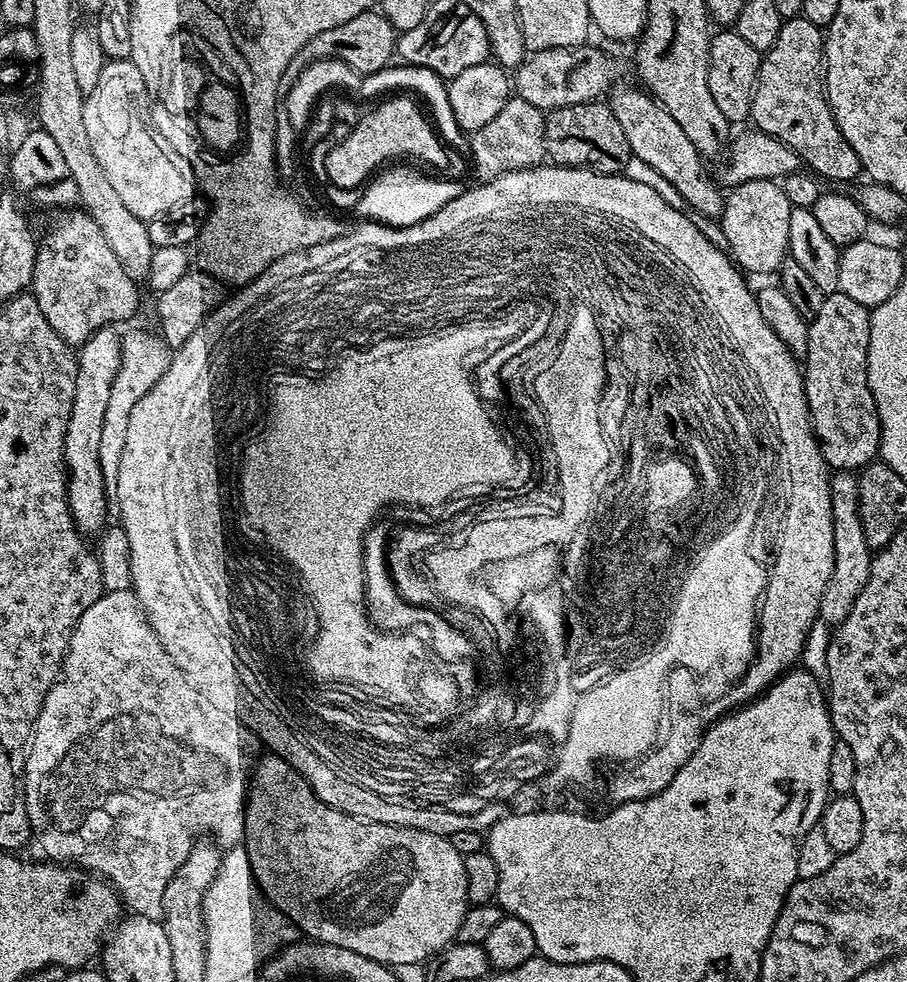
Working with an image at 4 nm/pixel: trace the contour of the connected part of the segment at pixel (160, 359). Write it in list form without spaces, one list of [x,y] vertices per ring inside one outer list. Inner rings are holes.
[[[155,331],[124,332],[120,341],[120,365],[118,374],[110,386],[110,402],[106,410],[106,426],[102,426],[102,443],[98,446],[98,462],[102,466],[102,478],[108,486],[118,482],[118,465],[126,443],[126,425],[130,422],[130,410],[134,410],[138,398],[166,374],[172,361],[173,349]]]

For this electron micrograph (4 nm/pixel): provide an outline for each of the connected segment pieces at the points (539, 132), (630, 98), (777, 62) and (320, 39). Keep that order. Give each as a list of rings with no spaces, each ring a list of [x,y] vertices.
[[[512,94],[486,126],[473,131],[470,136],[472,154],[470,163],[476,167],[481,181],[493,180],[507,172],[535,168],[545,163],[548,151],[546,150],[546,126],[544,125],[545,109],[530,106],[518,95]]]
[[[616,86],[611,89],[610,107],[614,118],[618,118],[618,123],[622,125],[622,131],[626,134],[626,142],[630,142],[633,156],[642,158],[642,162],[654,166],[654,170],[658,170],[658,174],[662,174],[662,178],[666,178],[666,182],[670,182],[674,190],[682,194],[684,204],[693,213],[701,212],[704,216],[719,217],[724,210],[725,193],[720,192],[719,183],[716,185],[708,177],[708,172],[704,169],[705,157],[701,156],[694,142],[686,138],[682,126],[678,126],[678,122],[674,122],[674,118],[670,118],[668,111],[647,91],[639,92],[636,88],[620,87]]]
[[[804,16],[785,19],[778,30],[778,42],[763,53],[750,120],[759,131],[790,146],[817,177],[825,181],[852,180],[861,175],[862,169],[854,146],[838,130],[838,122],[828,104],[824,87],[824,37],[825,33]]]
[[[363,12],[358,14],[358,18],[350,18],[350,22],[342,22],[342,26],[334,26],[334,30],[314,34],[314,38],[310,38],[310,42],[306,42],[306,46],[302,46],[294,58],[290,58],[290,66],[286,66],[286,74],[282,74],[282,85],[291,86],[300,77],[300,71],[315,60],[341,60],[361,74],[377,72],[393,63],[397,39],[396,27],[384,17],[383,12]]]

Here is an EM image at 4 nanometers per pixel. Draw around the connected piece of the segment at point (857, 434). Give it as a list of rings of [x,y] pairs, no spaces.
[[[842,291],[827,293],[822,302],[822,310],[818,310],[818,318],[811,320],[808,325],[808,352],[802,357],[802,375],[812,429],[816,441],[820,443],[824,460],[832,470],[855,473],[867,468],[880,454],[880,419],[868,381],[869,342],[869,309],[854,302]]]

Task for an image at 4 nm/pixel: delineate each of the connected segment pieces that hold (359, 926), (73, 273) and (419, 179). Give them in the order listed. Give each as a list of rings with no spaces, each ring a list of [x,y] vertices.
[[[264,754],[257,764],[255,761],[254,771],[250,776],[250,791],[244,806],[242,847],[248,851],[256,885],[283,916],[287,916],[303,935],[304,932],[308,935],[305,937],[309,941],[330,946],[342,946],[346,950],[354,950],[354,954],[362,954],[362,958],[370,958],[379,964],[389,966],[398,964],[423,965],[428,959],[456,940],[458,926],[462,926],[462,918],[470,906],[464,857],[458,850],[454,850],[449,837],[426,834],[422,830],[410,830],[389,824],[372,824],[368,820],[360,820],[357,816],[348,816],[345,812],[339,812],[337,808],[326,806],[326,802],[319,800],[310,790],[308,783],[280,756]]]
[[[65,211],[53,222],[52,229],[39,237],[30,295],[38,302],[42,318],[46,318],[46,322],[50,322],[52,329],[70,346],[85,344],[99,328],[120,326],[123,320],[130,319],[140,304],[140,292],[136,288],[139,288],[137,281],[122,270],[122,262],[118,262],[114,250],[110,250],[110,242],[106,242],[102,230],[98,230],[98,222],[94,222],[87,212]]]
[[[394,164],[376,173],[361,189],[357,204],[357,212],[363,219],[388,224],[392,227],[405,228],[416,225],[420,221],[433,216],[438,210],[445,208],[454,198],[464,193],[465,185],[454,180],[438,180],[412,169],[406,164]]]

